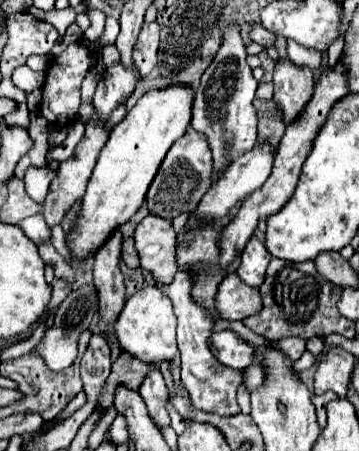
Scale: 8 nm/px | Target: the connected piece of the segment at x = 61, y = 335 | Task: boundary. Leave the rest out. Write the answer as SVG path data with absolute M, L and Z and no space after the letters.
M93 283L83 285L77 291L69 293L67 299L59 305L59 309L55 313L53 327L45 331L43 341L35 347L35 351L45 359L47 367L51 371L63 371L65 367L69 367L75 361L75 355L77 355L77 337L85 329L89 329L89 325L91 325L91 321L93 321L93 317L97 313L99 313L99 293L97 293L97 287Z

